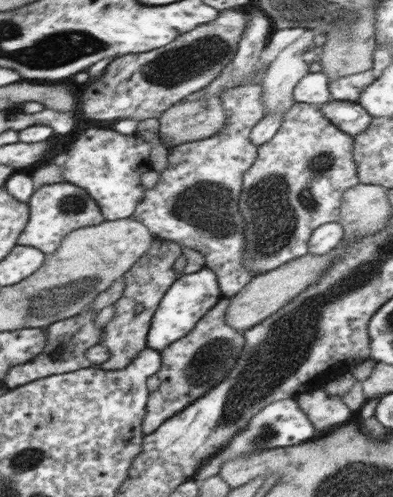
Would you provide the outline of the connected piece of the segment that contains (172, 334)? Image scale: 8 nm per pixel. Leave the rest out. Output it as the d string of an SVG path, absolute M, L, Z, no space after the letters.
M203 268L191 275L182 274L175 287L167 290L167 299L163 299L163 307L159 307L159 315L154 315L149 331L149 347L160 352L174 341L185 337L214 305L223 297L217 277L210 269Z

